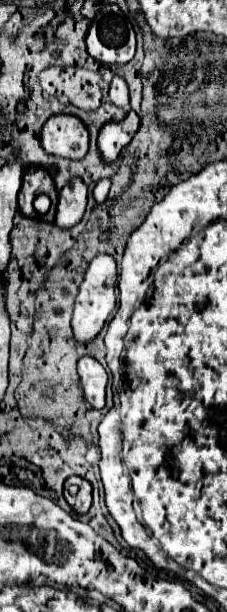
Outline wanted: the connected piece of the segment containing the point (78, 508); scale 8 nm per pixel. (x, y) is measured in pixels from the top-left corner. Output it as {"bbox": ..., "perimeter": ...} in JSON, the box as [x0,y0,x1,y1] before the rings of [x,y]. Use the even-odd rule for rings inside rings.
{"bbox":[64,476,91,514],"perimeter":[[[71,476],[64,483],[64,497],[77,514],[85,514],[91,508],[91,484],[81,476]],[[70,485],[79,486],[77,496],[72,496],[69,493]]]}

